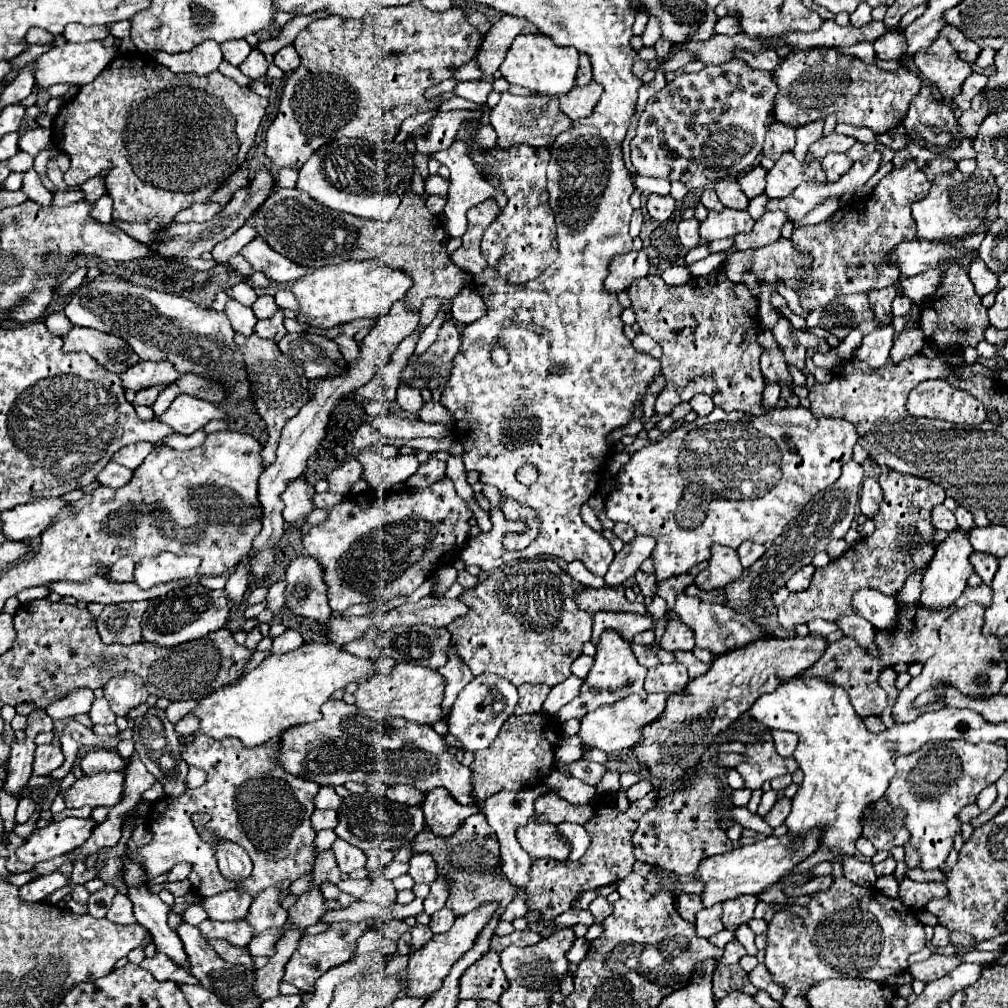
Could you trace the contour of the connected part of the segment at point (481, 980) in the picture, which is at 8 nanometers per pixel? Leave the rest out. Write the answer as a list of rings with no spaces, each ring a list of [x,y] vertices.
[[[526,928],[524,931],[514,931],[503,937],[492,937],[490,951],[470,965],[460,981],[460,999],[490,999],[498,1003],[500,995],[510,987],[502,967],[500,967],[500,951],[504,947],[515,945],[518,947],[531,946],[540,942],[540,935]]]

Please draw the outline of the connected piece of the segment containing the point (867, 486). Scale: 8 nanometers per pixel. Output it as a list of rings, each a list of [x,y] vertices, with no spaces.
[[[868,477],[864,479],[864,485],[862,485],[862,491],[860,491],[860,511],[872,519],[874,513],[878,511],[878,505],[882,501],[882,489],[878,485],[876,479]]]

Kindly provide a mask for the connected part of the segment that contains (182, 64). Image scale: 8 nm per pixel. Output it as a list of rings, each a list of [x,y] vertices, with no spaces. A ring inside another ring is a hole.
[[[204,41],[188,53],[154,53],[154,59],[168,67],[172,73],[196,73],[208,75],[222,63],[222,51],[216,41]]]

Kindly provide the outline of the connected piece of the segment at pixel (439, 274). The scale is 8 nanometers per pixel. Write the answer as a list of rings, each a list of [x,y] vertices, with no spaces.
[[[276,189],[258,209],[252,225],[274,251],[290,257],[292,261],[300,261],[300,265],[306,265],[308,269],[378,257],[388,267],[408,273],[414,285],[404,297],[404,303],[412,311],[420,311],[428,297],[436,297],[440,303],[454,301],[466,285],[466,273],[454,267],[448,259],[446,245],[450,235],[446,233],[440,217],[432,215],[424,205],[424,197],[414,195],[412,191],[402,195],[402,203],[394,217],[388,223],[380,223],[346,213],[334,213],[324,205],[318,205],[300,189]]]

